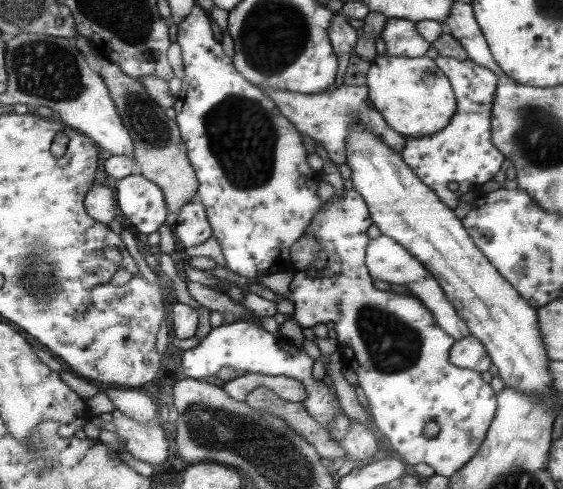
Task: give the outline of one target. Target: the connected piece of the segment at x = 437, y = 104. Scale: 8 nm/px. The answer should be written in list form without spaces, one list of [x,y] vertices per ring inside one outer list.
[[[379,55],[369,73],[369,89],[375,109],[383,113],[383,119],[387,119],[391,129],[407,139],[431,137],[443,131],[457,111],[457,99],[451,81],[439,69],[435,59],[425,55],[411,59],[403,55]]]

